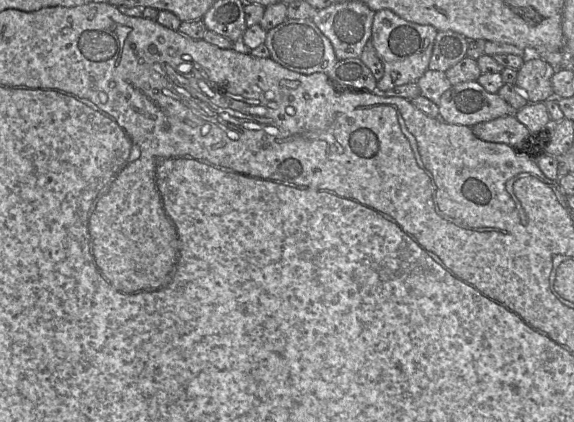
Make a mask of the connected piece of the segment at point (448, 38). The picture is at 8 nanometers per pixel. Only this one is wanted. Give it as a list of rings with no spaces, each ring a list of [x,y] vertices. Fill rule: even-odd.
[[[447,30],[438,31],[428,69],[447,71],[467,56],[469,39],[461,33]]]

